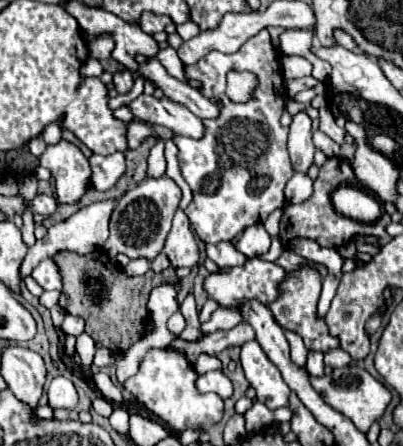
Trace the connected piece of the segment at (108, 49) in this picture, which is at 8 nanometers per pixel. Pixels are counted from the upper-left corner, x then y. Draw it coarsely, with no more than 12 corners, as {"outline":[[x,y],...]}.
{"outline":[[97,36],[89,44],[89,56],[105,60],[113,52],[113,36]]}

